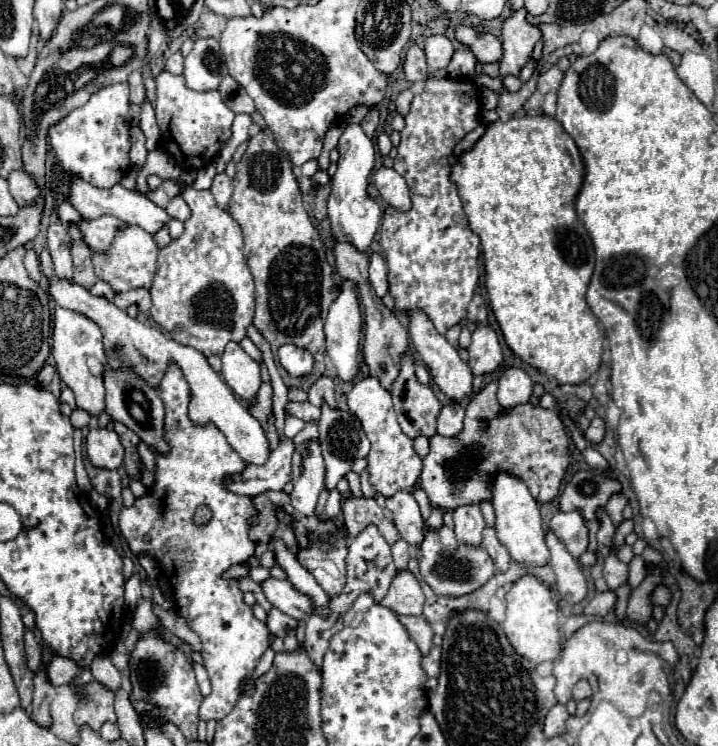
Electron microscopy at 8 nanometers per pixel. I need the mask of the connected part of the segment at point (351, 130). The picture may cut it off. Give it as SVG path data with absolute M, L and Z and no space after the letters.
M348 125L336 149L340 153L340 159L338 159L338 171L330 183L332 195L328 197L328 219L330 219L332 235L338 241L348 241L354 247L362 249L364 253L370 253L370 243L376 235L382 217L382 209L366 193L368 175L374 169L374 143L364 133L362 125Z

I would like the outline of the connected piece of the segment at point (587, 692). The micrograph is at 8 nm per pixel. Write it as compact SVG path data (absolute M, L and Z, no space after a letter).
M578 681L572 689L572 699L574 701L582 701L582 699L590 699L592 697L592 689L586 681Z

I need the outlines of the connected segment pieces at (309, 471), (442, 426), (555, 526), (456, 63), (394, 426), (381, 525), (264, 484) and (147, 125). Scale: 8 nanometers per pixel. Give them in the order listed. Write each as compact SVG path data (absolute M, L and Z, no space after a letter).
M310 441L308 451L310 455L304 459L304 471L294 483L294 491L290 493L292 507L302 517L314 515L318 495L324 489L324 459L320 455L318 441Z
M452 403L442 407L438 415L438 435L456 437L464 427L464 409L460 403Z
M558 511L550 519L550 529L558 535L558 539L564 543L568 553L574 555L574 559L586 551L588 529L584 527L584 521L578 511L572 511L572 513Z
M466 49L466 53L454 53L452 61L448 63L448 67L442 73L452 79L474 77L474 65L476 65L476 57L472 55L470 49Z
M374 377L360 379L358 383L354 383L352 391L348 393L348 409L350 409L350 413L354 413L360 419L362 429L372 443L372 449L366 459L368 459L370 483L376 487L376 491L380 491L384 497L390 497L400 489L412 489L420 477L422 459L412 449L412 439L408 439L402 433L402 429L396 421L390 393L386 389L382 389L378 379L374 379Z
M348 497L342 503L344 513L344 527L348 529L348 537L354 539L366 525L374 523L386 541L394 545L400 539L400 533L396 531L394 523L390 523L384 515L384 509L372 499L372 497Z
M286 439L278 445L276 451L272 451L270 459L264 465L246 463L244 473L228 477L228 481L224 481L224 487L232 489L232 493L240 493L246 497L254 497L270 489L282 491L282 487L290 481L292 453L294 453L294 443Z
M148 101L142 103L140 129L146 135L146 147L148 149L156 149L158 141L160 141L160 129L158 129L158 123L156 123L156 117L154 117L154 107Z

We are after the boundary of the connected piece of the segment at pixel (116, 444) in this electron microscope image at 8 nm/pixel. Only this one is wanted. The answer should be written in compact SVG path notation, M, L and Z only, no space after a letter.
M110 427L106 429L92 429L86 437L86 453L94 467L98 469L120 469L124 459L124 447L116 431Z

